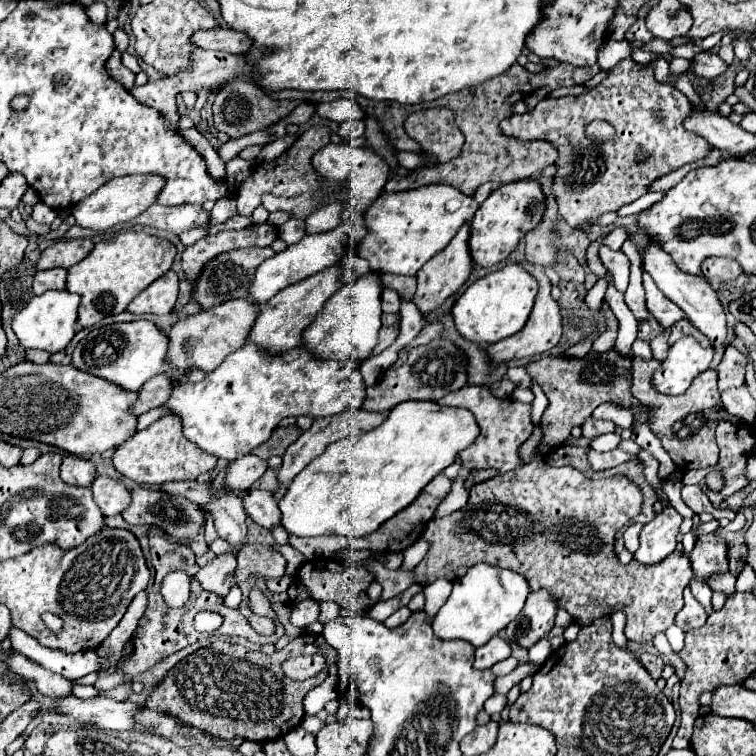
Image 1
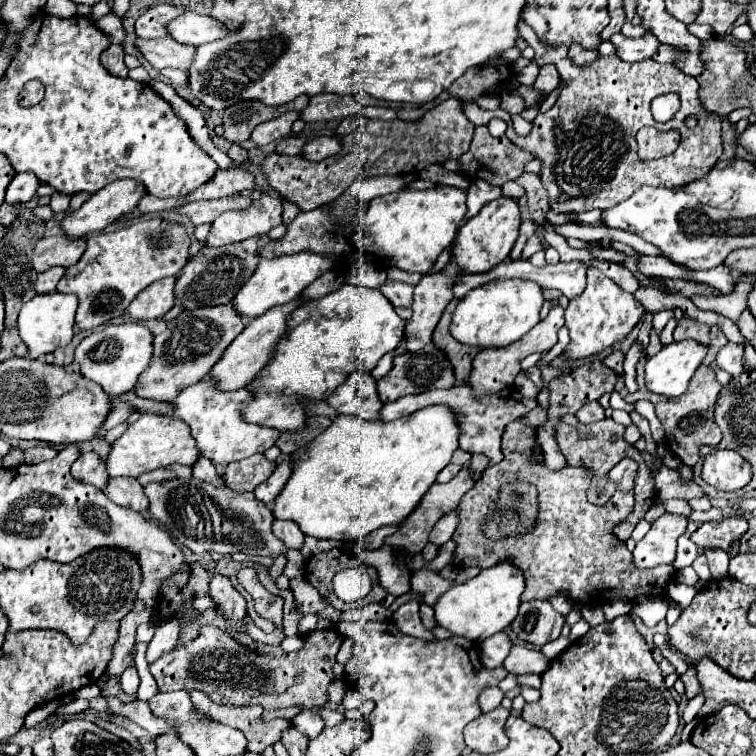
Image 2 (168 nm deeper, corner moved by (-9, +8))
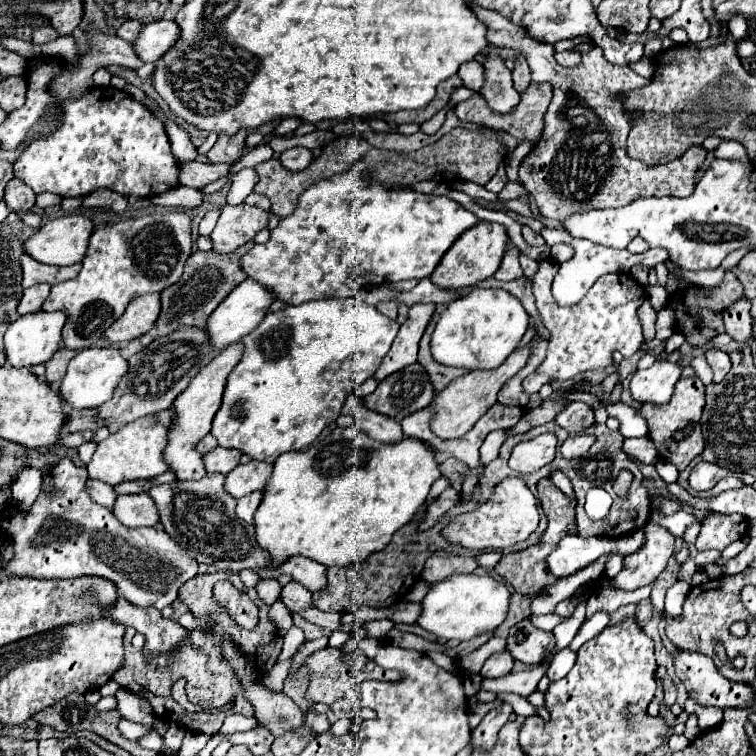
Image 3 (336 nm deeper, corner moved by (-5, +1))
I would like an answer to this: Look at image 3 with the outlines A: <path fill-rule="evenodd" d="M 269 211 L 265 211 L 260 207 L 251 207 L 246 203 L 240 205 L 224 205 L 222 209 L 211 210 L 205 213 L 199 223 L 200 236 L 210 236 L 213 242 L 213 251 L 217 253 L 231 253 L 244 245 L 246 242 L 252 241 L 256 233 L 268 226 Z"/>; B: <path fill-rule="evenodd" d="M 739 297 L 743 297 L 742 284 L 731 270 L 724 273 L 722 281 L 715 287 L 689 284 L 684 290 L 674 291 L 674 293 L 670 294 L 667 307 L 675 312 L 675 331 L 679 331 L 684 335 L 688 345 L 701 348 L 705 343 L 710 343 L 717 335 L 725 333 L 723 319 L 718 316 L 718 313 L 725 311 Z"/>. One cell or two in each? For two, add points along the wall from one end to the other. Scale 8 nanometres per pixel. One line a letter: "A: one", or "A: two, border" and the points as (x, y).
A: two, border (219, 209), (219, 214), (209, 235)
B: one

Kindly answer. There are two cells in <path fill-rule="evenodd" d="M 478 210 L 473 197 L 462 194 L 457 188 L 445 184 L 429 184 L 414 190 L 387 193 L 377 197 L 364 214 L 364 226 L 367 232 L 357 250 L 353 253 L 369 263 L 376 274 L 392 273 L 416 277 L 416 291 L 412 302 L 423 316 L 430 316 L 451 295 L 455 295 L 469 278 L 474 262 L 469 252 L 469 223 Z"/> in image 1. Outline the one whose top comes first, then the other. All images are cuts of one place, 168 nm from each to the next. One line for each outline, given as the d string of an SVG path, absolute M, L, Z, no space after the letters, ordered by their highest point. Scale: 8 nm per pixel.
M429 184L403 192L382 191L365 211L367 232L353 253L366 260L376 274L416 277L420 268L443 251L465 223L470 223L477 210L478 203L473 197L445 184Z
M465 223L460 230L458 230L455 237L451 239L451 242L443 249L443 251L433 256L431 260L420 268L420 271L416 275L416 291L413 294L412 302L415 307L419 309L419 312L423 316L430 316L437 308L441 306L451 295L455 295L466 280L469 278L472 269L474 268L474 262L469 252L469 245L467 240L469 238L469 223Z

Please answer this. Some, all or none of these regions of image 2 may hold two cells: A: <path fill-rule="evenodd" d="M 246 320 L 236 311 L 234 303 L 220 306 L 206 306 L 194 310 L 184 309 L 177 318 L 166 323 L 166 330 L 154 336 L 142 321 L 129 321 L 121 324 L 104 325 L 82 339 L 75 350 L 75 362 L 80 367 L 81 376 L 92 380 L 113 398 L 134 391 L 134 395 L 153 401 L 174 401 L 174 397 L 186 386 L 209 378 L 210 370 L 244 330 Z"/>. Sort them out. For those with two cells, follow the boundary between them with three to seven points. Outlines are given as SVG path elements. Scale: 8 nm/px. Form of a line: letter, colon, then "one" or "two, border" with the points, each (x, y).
A: two, border (155, 336), (153, 338), (151, 360), (137, 378), (133, 386), (134, 390)

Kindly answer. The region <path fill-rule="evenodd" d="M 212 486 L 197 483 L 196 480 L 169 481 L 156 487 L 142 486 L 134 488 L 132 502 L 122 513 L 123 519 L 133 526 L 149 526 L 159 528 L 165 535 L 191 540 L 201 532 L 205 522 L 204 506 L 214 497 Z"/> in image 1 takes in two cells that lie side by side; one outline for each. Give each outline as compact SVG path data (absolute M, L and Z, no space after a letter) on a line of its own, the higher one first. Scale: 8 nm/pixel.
M196 480L169 481L158 484L155 488L167 492L167 494L185 496L202 508L210 503L210 498L215 495L212 493L212 486L197 483Z
M139 485L131 494L132 502L122 513L123 519L133 526L149 526L159 528L165 535L191 540L201 532L205 522L205 511L202 506L194 504L185 496L171 495L154 487Z

